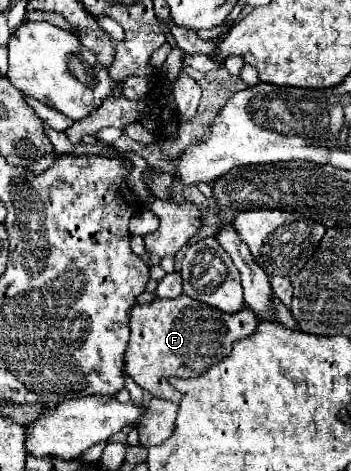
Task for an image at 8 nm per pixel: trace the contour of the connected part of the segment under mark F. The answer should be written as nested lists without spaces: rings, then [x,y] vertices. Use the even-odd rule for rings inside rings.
[[[180,294],[178,298],[162,298],[154,300],[150,304],[136,304],[130,308],[130,342],[124,352],[124,372],[150,396],[170,400],[170,402],[180,402],[180,394],[172,390],[168,384],[170,376],[176,378],[196,378],[204,374],[212,364],[218,364],[224,356],[230,354],[232,344],[250,336],[256,330],[258,322],[252,318],[252,310],[244,308],[240,314],[224,314],[208,304],[202,304],[186,294]]]

